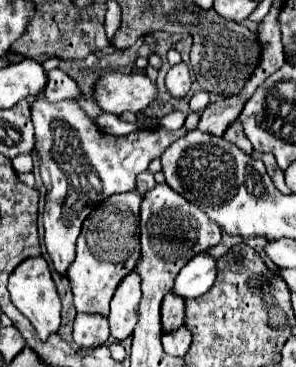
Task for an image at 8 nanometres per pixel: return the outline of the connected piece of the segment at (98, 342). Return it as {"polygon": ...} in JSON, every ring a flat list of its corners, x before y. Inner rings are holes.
{"polygon":[[76,314,74,320,74,342,80,348,96,348,106,344,110,336,108,320,102,316,88,316,88,314]]}

